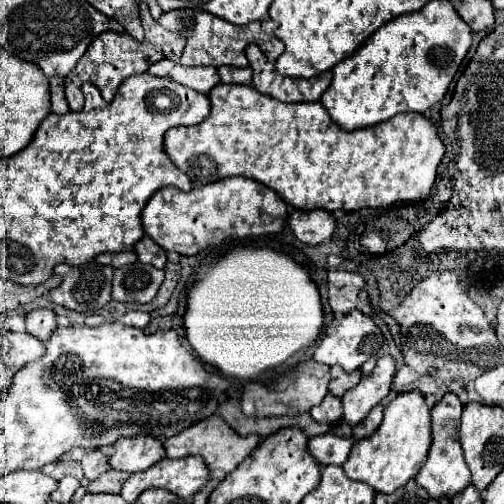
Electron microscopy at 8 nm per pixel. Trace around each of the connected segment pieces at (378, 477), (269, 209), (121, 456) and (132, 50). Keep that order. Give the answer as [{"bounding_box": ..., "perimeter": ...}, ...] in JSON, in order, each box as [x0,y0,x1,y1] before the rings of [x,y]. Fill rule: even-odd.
[{"bounding_box":[344,391,430,493],"perimeter":[[[418,391],[398,393],[384,411],[384,421],[378,431],[352,445],[344,473],[354,481],[368,483],[376,493],[394,493],[406,485],[426,463],[430,449],[430,411]]]},{"bounding_box":[142,177,288,255],"perimeter":[[[226,177],[188,193],[176,187],[160,189],[144,207],[142,225],[146,235],[154,239],[154,243],[158,243],[164,251],[196,255],[202,249],[220,245],[226,239],[278,233],[286,223],[286,215],[288,205],[282,201],[282,197],[278,197],[278,193],[274,193],[266,185],[248,177]],[[264,213],[274,219],[270,223],[264,223]]]},{"bounding_box":[110,435,164,471],"perimeter":[[[152,435],[120,437],[114,443],[114,455],[110,457],[110,467],[118,471],[144,471],[164,459],[164,447]]]},{"bounding_box":[64,33,164,111],"perimeter":[[[108,33],[98,35],[98,39],[94,39],[94,43],[86,49],[86,55],[82,55],[82,59],[78,61],[74,71],[64,81],[70,111],[82,111],[82,107],[84,107],[84,95],[80,91],[82,83],[94,83],[100,89],[102,97],[106,101],[112,101],[118,85],[126,77],[130,77],[134,73],[144,73],[152,63],[160,61],[162,57],[164,57],[164,53],[162,53],[162,43],[158,41],[158,35],[150,35],[144,41],[116,39],[116,43],[112,39],[108,39]]]}]

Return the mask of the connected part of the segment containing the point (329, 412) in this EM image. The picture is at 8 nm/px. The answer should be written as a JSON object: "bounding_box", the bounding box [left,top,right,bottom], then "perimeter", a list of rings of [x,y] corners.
{"bounding_box":[310,393,342,423],"perimeter":[[[328,393],[326,399],[324,399],[316,409],[312,409],[310,413],[312,413],[312,417],[314,417],[316,421],[334,423],[334,421],[338,421],[338,419],[342,417],[342,403],[340,403],[338,397],[334,397],[334,395]]]}

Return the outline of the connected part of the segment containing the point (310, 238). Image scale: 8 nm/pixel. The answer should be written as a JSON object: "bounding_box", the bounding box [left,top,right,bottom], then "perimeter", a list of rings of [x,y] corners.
{"bounding_box":[288,209,336,245],"perimeter":[[[292,209],[292,213],[288,215],[288,227],[292,229],[298,241],[308,245],[318,245],[324,239],[332,237],[336,221],[328,211],[322,209],[310,209],[310,211]]]}

